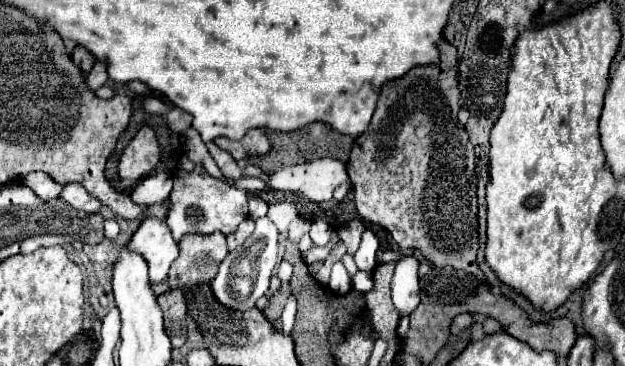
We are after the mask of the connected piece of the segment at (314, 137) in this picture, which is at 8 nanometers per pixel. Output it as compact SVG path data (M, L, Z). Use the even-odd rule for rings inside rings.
M312 123L306 125L298 131L290 131L290 133L268 133L270 135L270 143L272 149L270 153L258 157L258 161L250 161L252 165L260 167L264 173L272 173L274 169L278 169L280 165L290 165L290 163L306 163L306 161L314 161L314 159L322 159L322 157L332 157L332 159L340 159L340 161L348 161L350 149L354 139L348 135L340 135L338 131L330 129L324 123Z

